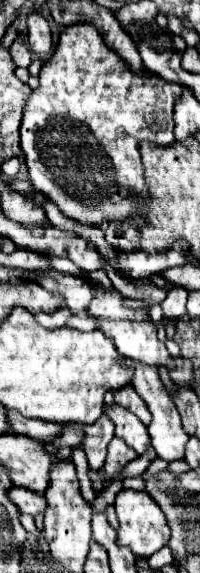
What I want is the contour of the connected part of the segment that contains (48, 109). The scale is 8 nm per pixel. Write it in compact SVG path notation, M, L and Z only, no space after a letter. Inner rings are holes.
M71 24L71 28L65 28L59 34L59 44L53 56L41 66L39 88L31 92L23 112L21 148L33 188L47 194L63 216L81 224L105 226L105 222L125 220L127 214L143 208L135 206L131 198L121 196L121 192L127 190L145 190L139 140L153 140L161 146L175 142L173 104L181 96L181 90L183 88L179 84L167 82L159 76L141 76L131 72L119 54L107 48L95 26Z

